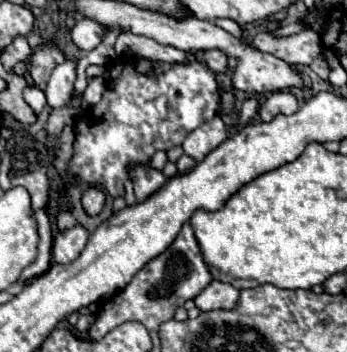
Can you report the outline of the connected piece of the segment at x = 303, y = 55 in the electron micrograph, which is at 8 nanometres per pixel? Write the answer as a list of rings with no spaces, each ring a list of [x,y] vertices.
[[[309,28],[287,38],[273,38],[267,32],[261,32],[253,38],[251,46],[255,50],[269,52],[281,58],[291,66],[299,66],[299,64],[309,66],[323,51],[320,35]]]

